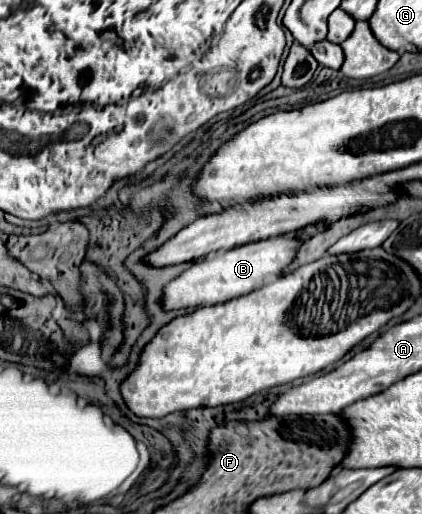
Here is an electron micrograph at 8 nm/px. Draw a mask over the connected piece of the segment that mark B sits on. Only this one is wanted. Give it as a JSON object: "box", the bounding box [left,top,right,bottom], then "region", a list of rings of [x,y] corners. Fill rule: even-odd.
{"box":[160,234,298,310],"region":[[[282,234],[268,240],[244,244],[232,250],[216,252],[216,258],[204,258],[192,264],[186,272],[182,272],[176,280],[164,286],[160,304],[164,310],[180,310],[180,308],[200,308],[210,304],[222,304],[236,296],[244,296],[260,286],[264,286],[266,276],[280,274],[286,268],[298,248],[298,240],[294,234]]]}

